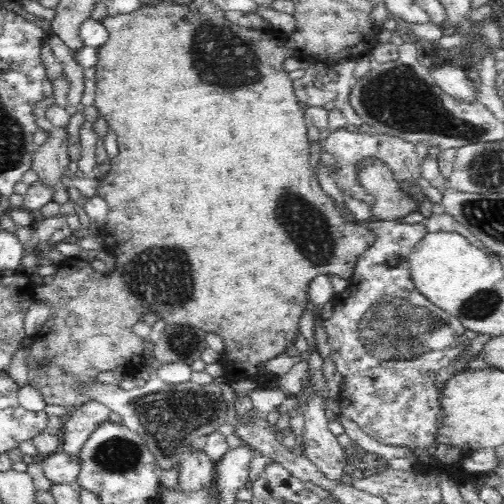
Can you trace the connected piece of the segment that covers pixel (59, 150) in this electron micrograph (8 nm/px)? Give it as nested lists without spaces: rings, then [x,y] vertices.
[[[54,127],[46,141],[35,149],[33,154],[32,170],[37,172],[38,179],[43,180],[43,183],[51,184],[56,189],[61,187],[61,177],[70,162],[66,129]]]

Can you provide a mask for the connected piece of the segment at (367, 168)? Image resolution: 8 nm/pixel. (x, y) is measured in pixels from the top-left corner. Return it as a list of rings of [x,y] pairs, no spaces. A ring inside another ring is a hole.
[[[367,156],[354,169],[362,189],[375,199],[375,203],[368,206],[371,216],[391,221],[394,218],[404,218],[417,210],[417,203],[409,194],[399,190],[394,175],[380,158]]]

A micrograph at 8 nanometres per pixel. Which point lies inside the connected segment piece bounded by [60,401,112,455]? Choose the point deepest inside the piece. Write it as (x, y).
(82, 421)

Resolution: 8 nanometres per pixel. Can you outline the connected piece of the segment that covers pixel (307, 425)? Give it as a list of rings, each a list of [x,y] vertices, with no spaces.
[[[322,390],[307,399],[302,408],[304,415],[303,446],[304,454],[317,466],[324,476],[339,484],[344,479],[343,468],[348,464],[337,436],[329,429],[330,414],[326,410],[326,399]]]

